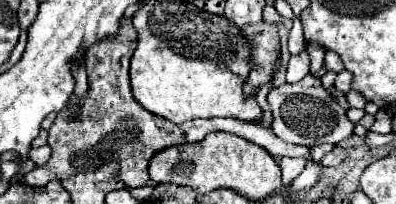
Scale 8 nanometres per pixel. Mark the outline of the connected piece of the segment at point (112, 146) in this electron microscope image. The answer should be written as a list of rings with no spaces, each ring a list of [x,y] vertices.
[[[124,18],[124,20],[120,20],[120,30],[114,36],[108,36],[86,50],[86,68],[88,68],[90,90],[82,104],[82,112],[78,118],[70,118],[70,112],[66,106],[56,116],[56,120],[50,128],[50,134],[48,134],[48,146],[52,148],[52,156],[50,156],[48,164],[36,166],[32,172],[22,176],[22,180],[20,180],[22,184],[40,188],[40,186],[46,186],[54,178],[64,180],[64,178],[70,178],[76,174],[94,172],[102,164],[118,162],[120,178],[124,180],[124,184],[130,188],[138,188],[150,180],[148,164],[154,154],[158,154],[164,148],[170,148],[174,144],[202,142],[206,134],[216,132],[216,130],[238,134],[240,138],[246,138],[246,140],[266,148],[274,158],[300,156],[306,162],[312,162],[312,156],[310,156],[312,148],[288,144],[288,142],[276,138],[270,128],[264,128],[260,124],[244,124],[244,122],[232,120],[232,118],[212,118],[212,120],[192,120],[192,124],[172,124],[172,122],[144,110],[134,100],[132,90],[130,90],[130,78],[128,78],[130,56],[132,56],[134,48],[136,48],[136,30],[132,26],[132,20]]]

